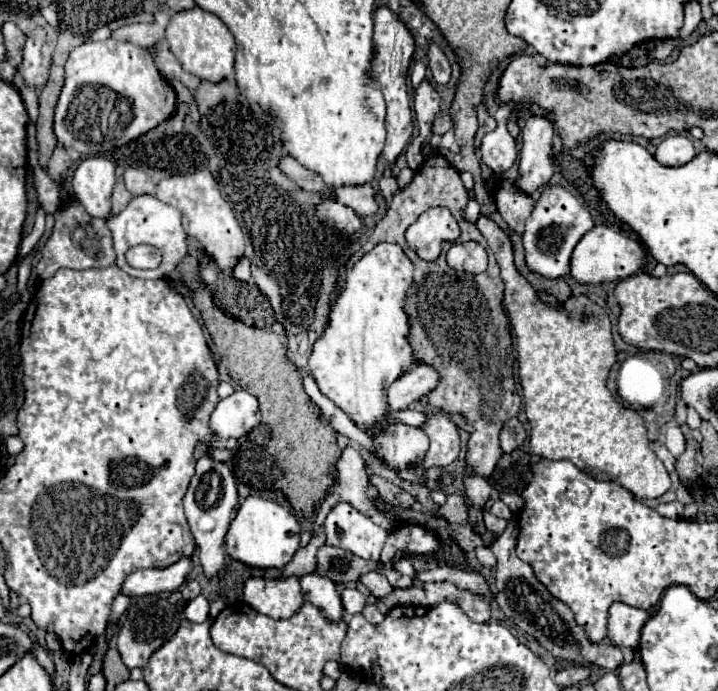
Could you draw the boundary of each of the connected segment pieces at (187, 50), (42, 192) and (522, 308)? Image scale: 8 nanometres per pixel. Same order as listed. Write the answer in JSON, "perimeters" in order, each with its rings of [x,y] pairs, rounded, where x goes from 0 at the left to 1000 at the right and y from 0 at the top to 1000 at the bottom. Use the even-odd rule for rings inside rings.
{"perimeters":[[[[279,10],[242,19],[237,36],[231,39],[231,59],[242,82],[251,88],[253,100],[270,106],[276,114],[304,120],[326,109],[329,62],[320,42],[298,19],[290,19]]],[[[42,207],[42,219],[39,219],[39,233],[47,245],[47,271],[53,276],[53,294],[67,305],[75,308],[84,297],[84,274],[86,265],[75,262],[67,247],[61,242],[53,239],[53,221],[50,221],[50,210]]],[[[674,311],[666,314],[663,329],[677,343],[680,357],[691,369],[699,407],[705,412],[702,444],[719,479],[724,557],[730,569],[730,595],[738,609],[741,656],[769,667],[791,664],[805,679],[819,682],[830,693],[847,693],[864,699],[889,722],[914,722],[925,716],[933,708],[933,687],[925,670],[905,650],[905,638],[900,635],[900,618],[894,603],[883,592],[877,589],[872,592],[866,583],[861,583],[844,560],[847,540],[858,525],[858,502],[852,493],[852,473],[844,450],[827,436],[822,436],[816,427],[797,427],[791,436],[783,438],[780,447],[763,444],[763,438],[749,433],[749,421],[719,392],[713,352],[708,340],[685,317]]]]}

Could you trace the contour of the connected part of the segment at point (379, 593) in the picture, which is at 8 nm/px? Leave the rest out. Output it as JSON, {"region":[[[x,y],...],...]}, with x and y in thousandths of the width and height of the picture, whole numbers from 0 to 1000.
{"region":[[[515,826],[515,829],[507,829],[504,835],[501,835],[501,841],[513,849],[513,855],[518,858],[518,861],[524,861],[526,867],[532,867],[535,861],[540,861],[543,855],[546,855],[546,847],[540,844],[540,838],[532,832],[532,829],[526,829],[526,826]]]}

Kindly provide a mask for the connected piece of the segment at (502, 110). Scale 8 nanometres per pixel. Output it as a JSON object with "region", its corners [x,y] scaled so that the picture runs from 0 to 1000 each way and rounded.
{"region":[[[705,146],[691,158],[688,169],[694,175],[694,184],[688,190],[677,192],[671,201],[671,210],[669,210],[671,233],[688,250],[705,250],[721,230],[719,204],[705,187],[705,178],[708,178],[708,169],[713,166],[713,161],[716,161],[716,146]]]}

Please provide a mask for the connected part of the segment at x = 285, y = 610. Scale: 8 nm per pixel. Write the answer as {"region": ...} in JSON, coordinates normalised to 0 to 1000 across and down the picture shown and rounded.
{"region":[[[348,835],[340,841],[340,873],[379,896],[398,896],[412,887],[421,873],[421,852],[412,835],[398,838],[362,838]]]}

